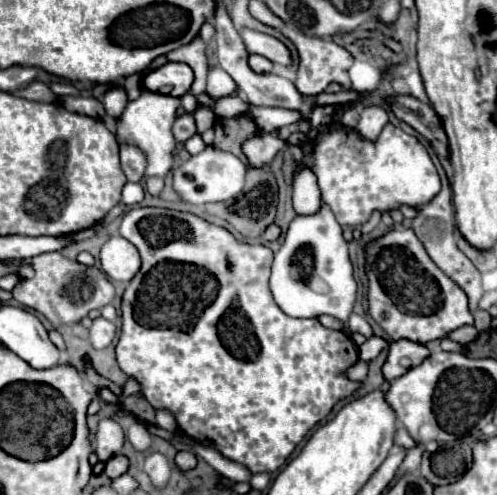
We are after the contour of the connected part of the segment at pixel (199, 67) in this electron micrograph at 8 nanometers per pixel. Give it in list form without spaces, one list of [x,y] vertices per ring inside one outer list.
[[[198,37],[194,43],[188,43],[186,47],[178,47],[178,51],[170,51],[166,55],[168,61],[182,61],[194,69],[194,83],[190,93],[200,95],[206,91],[206,77],[208,77],[208,55],[206,55],[206,43]]]

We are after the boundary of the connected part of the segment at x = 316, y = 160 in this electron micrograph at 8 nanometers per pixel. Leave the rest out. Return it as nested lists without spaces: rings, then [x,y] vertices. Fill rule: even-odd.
[[[386,123],[382,133],[378,135],[376,141],[368,141],[362,135],[358,135],[354,129],[348,127],[328,127],[320,131],[312,141],[306,141],[300,145],[302,147],[302,161],[296,163],[296,171],[300,169],[312,169],[314,175],[318,177],[318,187],[322,191],[322,203],[326,203],[332,213],[336,215],[340,225],[364,225],[374,211],[388,213],[392,209],[400,209],[402,205],[410,207],[422,207],[430,203],[438,193],[440,193],[440,177],[438,171],[426,151],[426,147],[412,135],[404,133],[400,127]]]

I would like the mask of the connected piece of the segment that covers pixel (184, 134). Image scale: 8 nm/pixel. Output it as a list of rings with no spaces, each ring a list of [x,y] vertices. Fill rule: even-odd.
[[[184,113],[182,117],[178,117],[174,121],[174,127],[172,127],[172,133],[176,137],[178,143],[184,143],[186,139],[190,139],[194,133],[196,133],[196,123],[194,123],[194,117]]]

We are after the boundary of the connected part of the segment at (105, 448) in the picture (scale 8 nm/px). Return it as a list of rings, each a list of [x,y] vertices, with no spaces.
[[[100,419],[96,431],[96,455],[100,461],[108,461],[118,455],[124,445],[124,431],[114,419]]]

